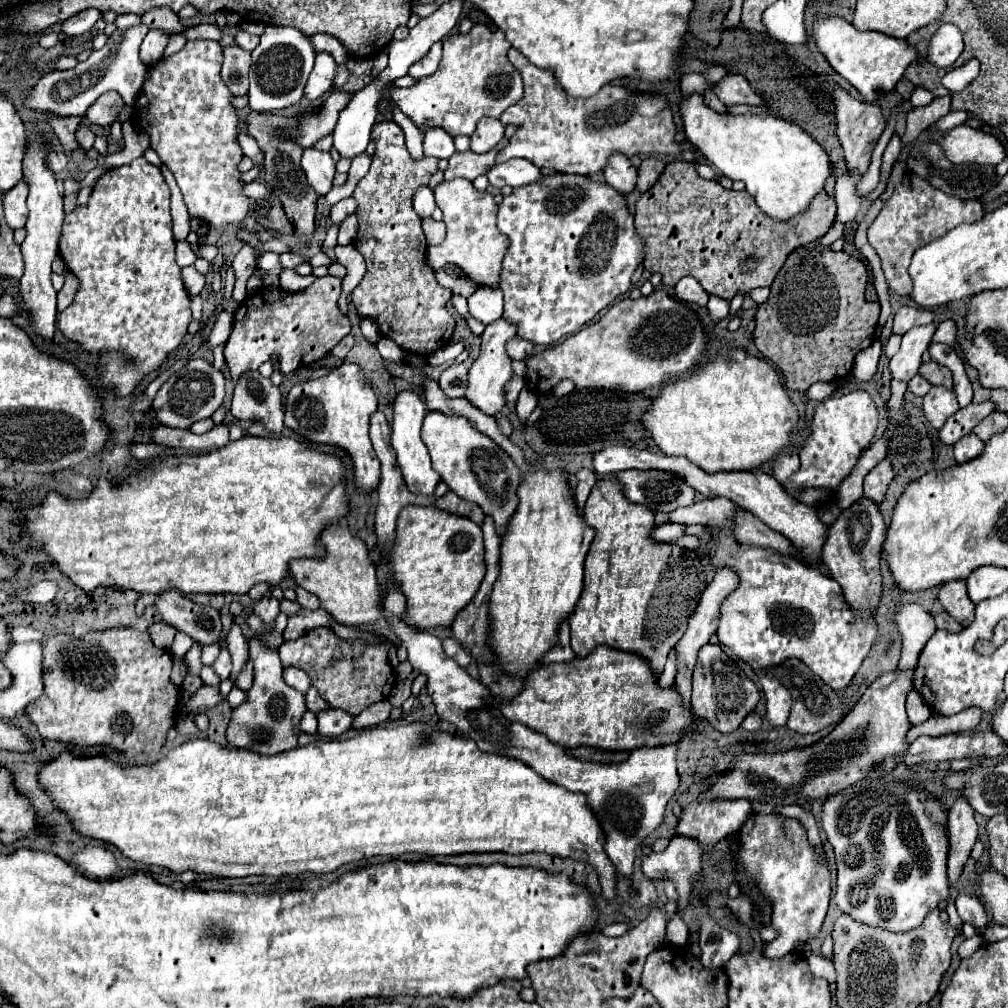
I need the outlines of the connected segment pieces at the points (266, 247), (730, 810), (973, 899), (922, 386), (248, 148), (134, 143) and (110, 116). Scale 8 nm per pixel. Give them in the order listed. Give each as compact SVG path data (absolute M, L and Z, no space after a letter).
M271 240L271 242L265 242L261 248L257 248L257 256L259 254L263 254L263 252L269 252L269 250L273 250L273 252L277 252L277 254L283 254L283 252L289 252L289 248L281 242L281 240Z
M713 800L713 802L691 802L679 820L677 834L697 838L705 850L713 844L737 832L751 814L749 800Z
M959 894L955 898L955 906L957 906L957 912L959 912L963 924L973 924L975 928L989 926L989 918L985 914L985 908L981 908L981 902L977 900L977 896Z
M919 373L909 380L909 390L911 390L915 396L925 396L931 386L929 380L925 380Z
M245 128L239 132L239 146L241 146L241 150L243 150L245 156L249 156L249 158L255 160L255 164L263 164L263 152L261 152L261 148L257 146L255 138L247 134Z
M125 122L123 124L123 150L117 152L117 154L107 154L103 158L103 164L107 168L111 166L123 166L123 164L129 164L131 160L143 156L145 148L149 148L149 138L143 130L139 130L137 126L133 126L133 122Z
M107 92L107 94L101 94L97 98L97 102L93 104L93 108L89 110L87 114L87 120L93 122L93 124L99 124L99 126L109 126L115 122L117 114L121 112L123 108L123 99L117 92Z

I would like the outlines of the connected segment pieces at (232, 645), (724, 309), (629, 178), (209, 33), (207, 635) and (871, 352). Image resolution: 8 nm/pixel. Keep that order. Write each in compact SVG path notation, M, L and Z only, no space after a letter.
M233 624L231 632L229 632L229 636L227 636L227 642L229 642L229 654L231 654L231 662L233 662L233 670L231 670L231 676L229 676L229 680L231 680L231 682L233 682L233 686L235 686L235 682L237 682L237 676L239 676L239 672L241 672L241 668L247 664L247 658L249 658L247 640L243 638L243 634L241 634L241 628L239 628L237 624Z
M709 296L709 314L715 318L715 320L721 320L729 314L729 302L727 300L721 300L719 296Z
M621 154L611 156L607 168L603 170L605 182L615 188L623 198L627 198L637 184L637 168Z
M199 24L199 26L195 26L195 28L191 28L191 30L187 30L185 34L183 34L185 38L211 38L211 40L221 40L221 36L223 36L223 32L217 28L217 26L213 26L213 24Z
M171 588L169 592L161 592L155 596L153 608L157 616L175 626L179 632L185 632L193 640L201 644L213 644L221 634L221 616L215 608L197 604Z
M875 340L869 348L861 350L857 356L855 356L855 364L853 364L853 378L863 384L863 382L869 382L875 372L877 372L877 364L879 364L879 356L881 356L881 344Z

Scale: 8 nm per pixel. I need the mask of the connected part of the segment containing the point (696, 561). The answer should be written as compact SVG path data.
M601 478L593 486L583 516L597 530L589 554L585 558L585 586L577 602L577 608L569 616L571 648L577 656L587 656L597 646L609 646L615 650L635 652L649 660L651 668L661 674L667 652L685 634L687 622L699 604L703 590L707 588L707 574L697 550L689 550L671 542L657 542L651 538L655 528L655 512L643 504L627 500L623 484L615 478Z

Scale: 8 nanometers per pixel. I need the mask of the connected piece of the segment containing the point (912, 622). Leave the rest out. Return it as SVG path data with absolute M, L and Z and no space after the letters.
M905 604L895 612L895 626L903 640L897 670L915 668L921 646L927 642L929 634L935 632L933 616L919 604Z

